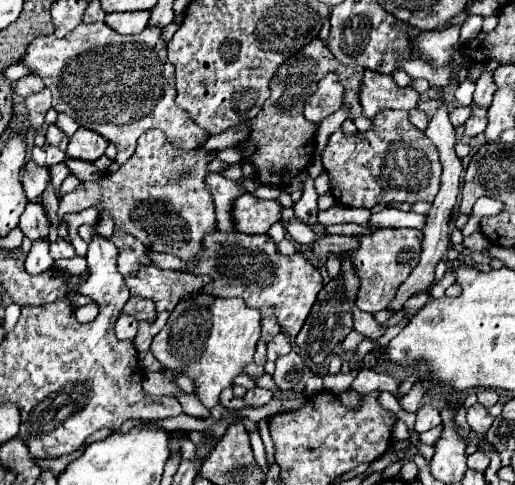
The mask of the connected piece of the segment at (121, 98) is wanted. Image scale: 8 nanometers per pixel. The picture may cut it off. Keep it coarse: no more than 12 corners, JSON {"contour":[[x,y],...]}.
{"contour":[[160,26],[36,38],[22,64],[56,112],[116,146],[208,132],[174,102]]}

